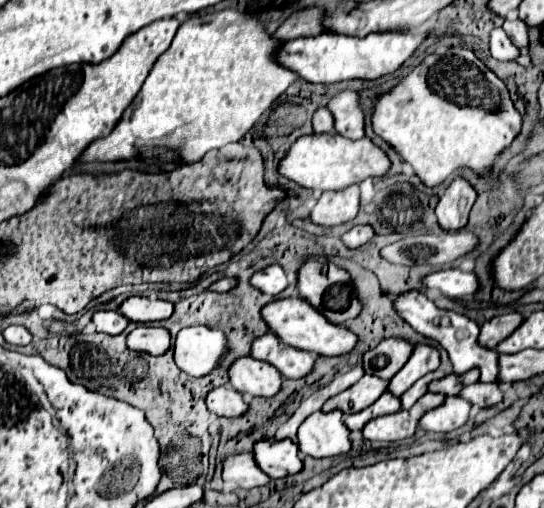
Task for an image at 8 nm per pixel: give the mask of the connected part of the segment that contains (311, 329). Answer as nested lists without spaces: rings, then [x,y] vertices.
[[[290,296],[282,300],[274,300],[262,308],[262,318],[268,324],[270,330],[288,346],[314,352],[314,354],[324,354],[324,356],[338,356],[346,354],[354,348],[356,344],[356,334],[350,332],[344,326],[330,324],[308,300],[302,300],[300,296]]]

